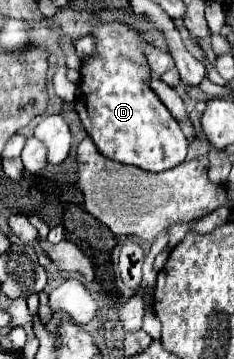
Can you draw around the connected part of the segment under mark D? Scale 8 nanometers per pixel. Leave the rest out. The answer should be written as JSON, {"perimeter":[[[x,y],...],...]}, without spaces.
{"perimeter":[[[115,20],[93,24],[91,36],[95,38],[95,52],[81,60],[75,110],[97,150],[109,160],[147,172],[163,172],[179,166],[187,156],[187,138],[149,86],[151,66],[143,48],[153,42]]]}

